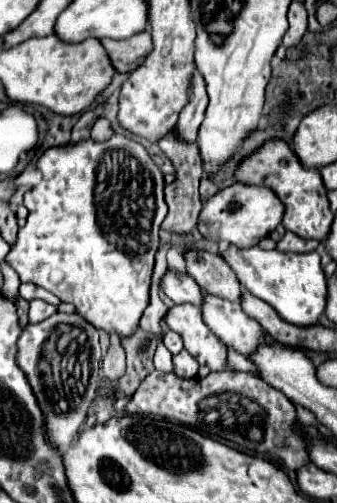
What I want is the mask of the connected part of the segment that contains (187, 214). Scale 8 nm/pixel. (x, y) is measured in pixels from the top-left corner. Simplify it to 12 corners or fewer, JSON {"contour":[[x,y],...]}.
{"contour":[[158,142],[176,170],[162,228],[188,234],[202,210],[198,146]]}

